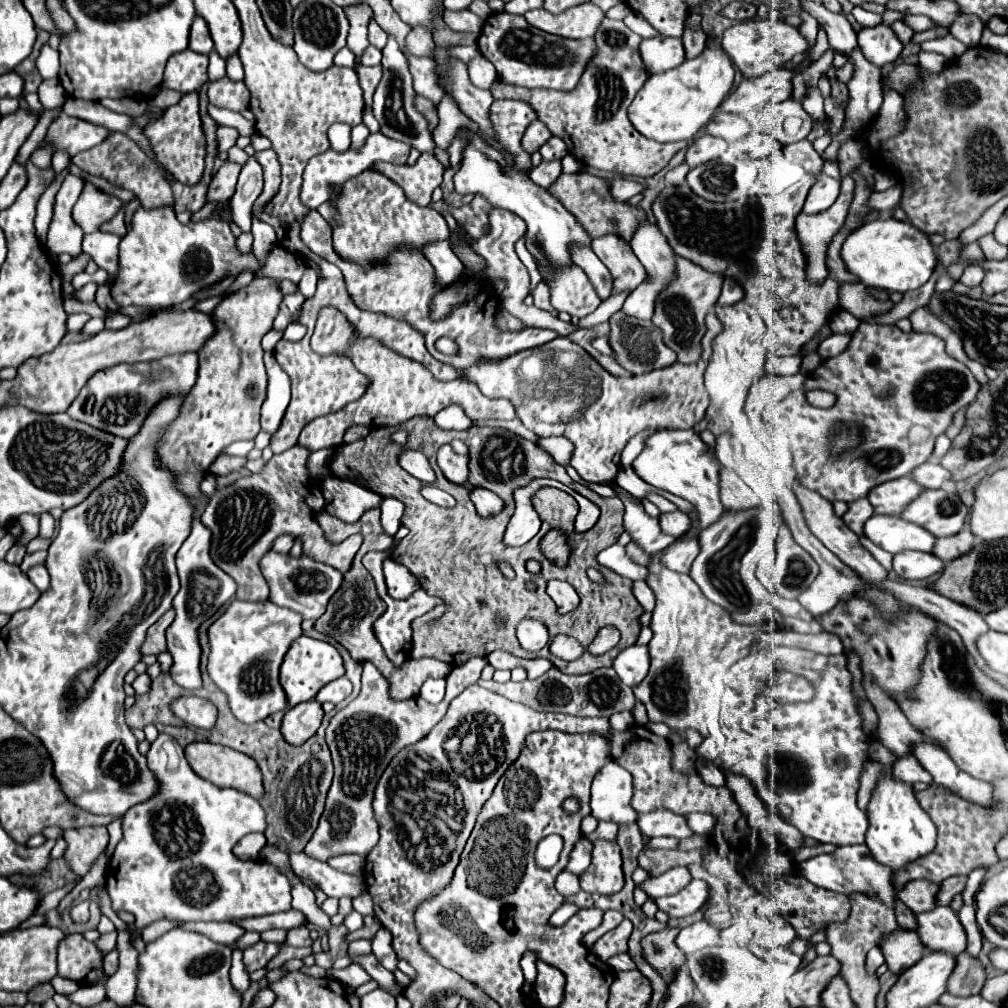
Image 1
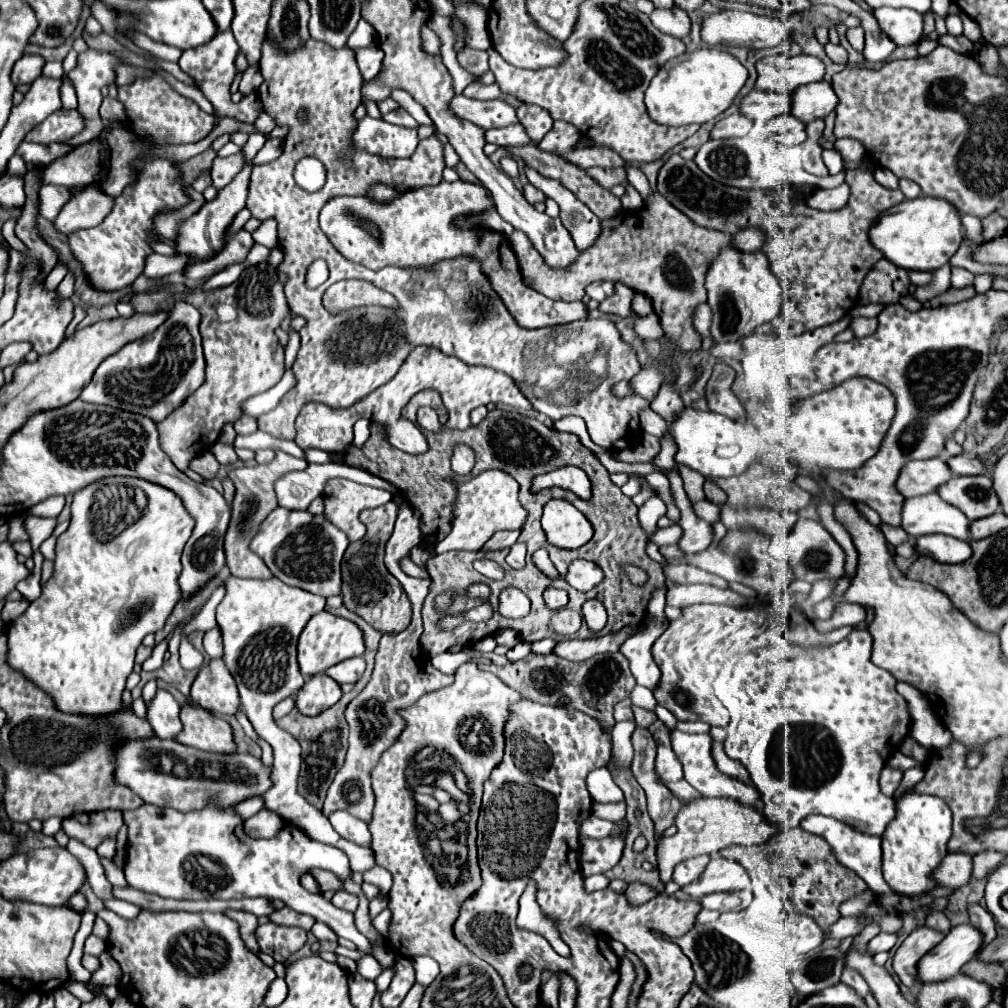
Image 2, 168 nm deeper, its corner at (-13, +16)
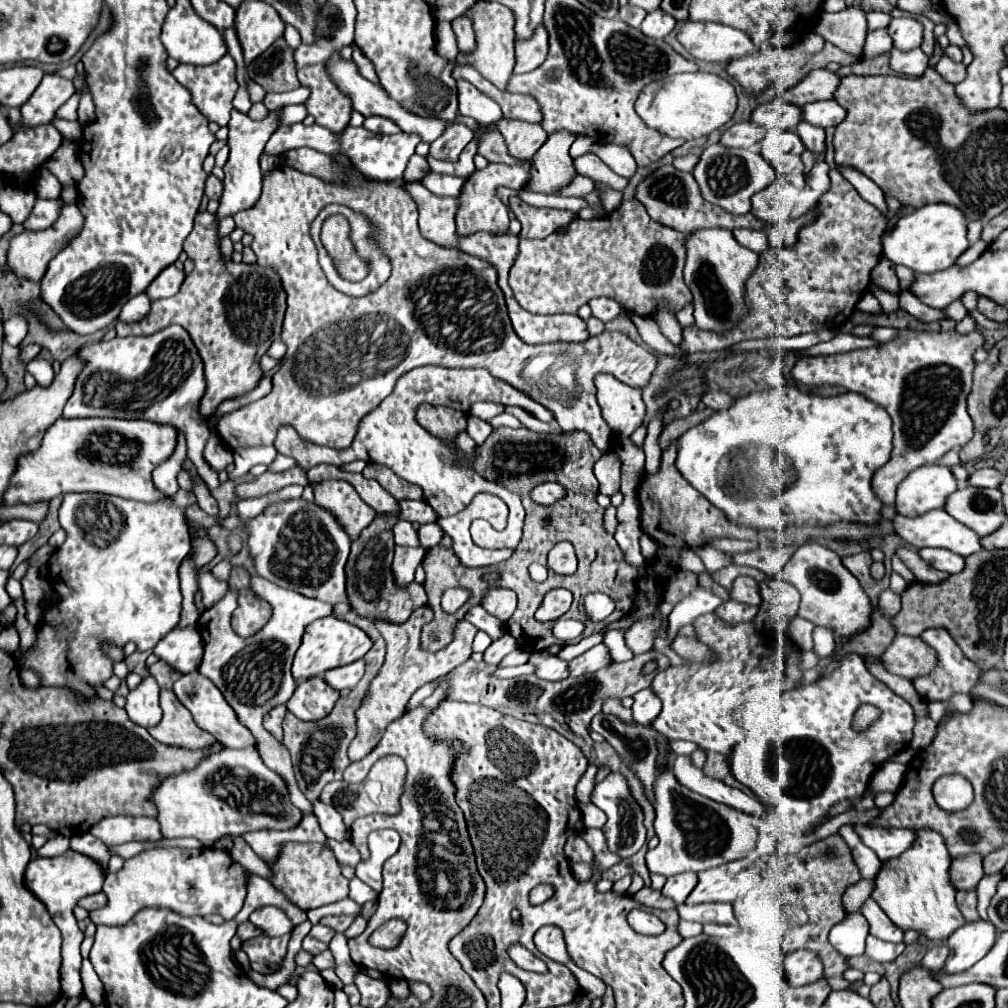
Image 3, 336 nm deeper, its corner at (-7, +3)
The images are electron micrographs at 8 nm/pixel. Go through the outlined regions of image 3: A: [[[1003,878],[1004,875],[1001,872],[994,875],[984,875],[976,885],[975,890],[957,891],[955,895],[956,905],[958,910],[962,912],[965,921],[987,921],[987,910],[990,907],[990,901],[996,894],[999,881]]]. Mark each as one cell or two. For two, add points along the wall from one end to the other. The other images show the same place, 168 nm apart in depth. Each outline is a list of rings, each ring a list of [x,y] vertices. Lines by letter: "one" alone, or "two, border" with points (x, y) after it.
A: two, border (975, 890), (975, 910), (980, 919)

